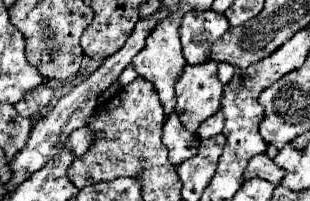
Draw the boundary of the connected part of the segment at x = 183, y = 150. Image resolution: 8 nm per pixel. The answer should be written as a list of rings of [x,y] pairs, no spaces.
[[[172,112],[164,124],[164,134],[162,134],[162,142],[166,144],[168,152],[170,152],[170,162],[176,166],[188,158],[192,158],[196,154],[196,136],[186,132],[178,120],[178,114]]]

